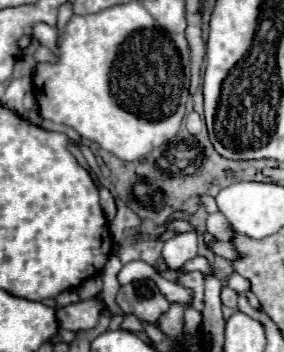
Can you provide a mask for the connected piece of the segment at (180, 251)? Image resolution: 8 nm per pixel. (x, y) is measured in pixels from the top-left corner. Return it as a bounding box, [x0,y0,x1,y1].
[163,234,197,272]

